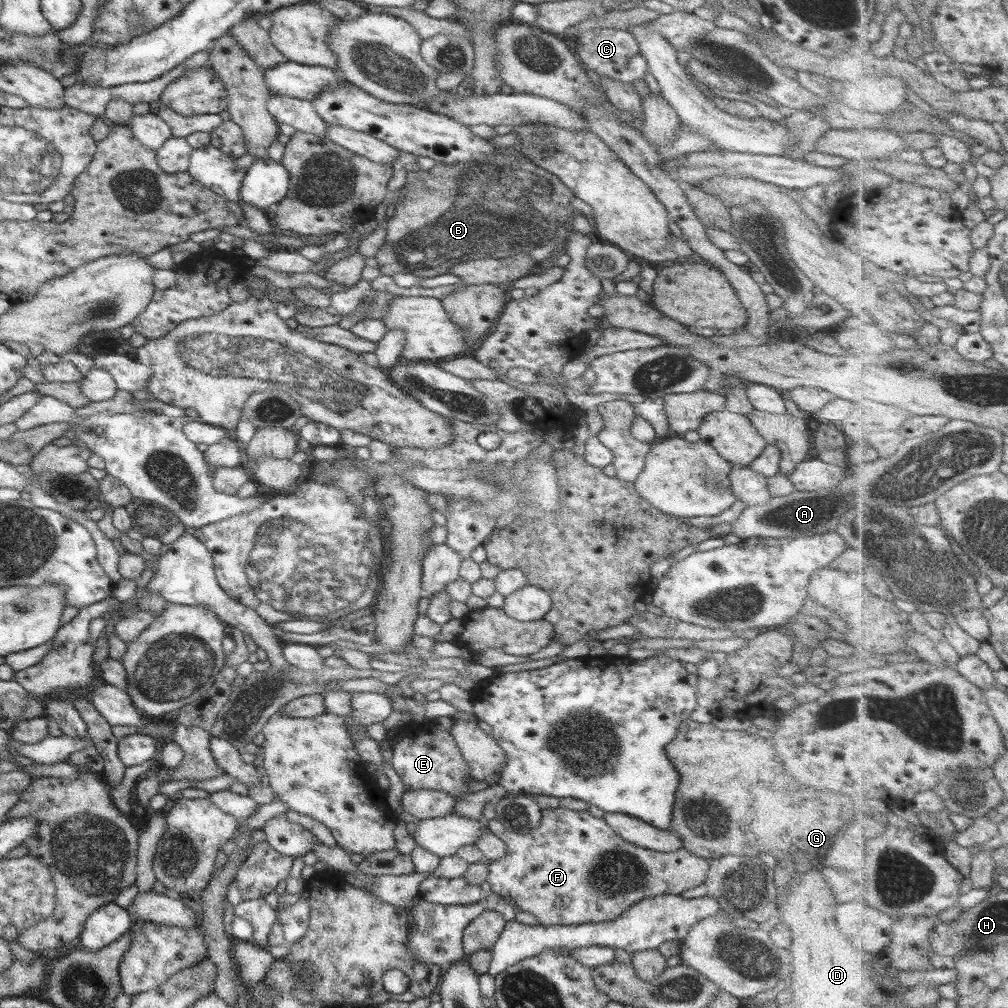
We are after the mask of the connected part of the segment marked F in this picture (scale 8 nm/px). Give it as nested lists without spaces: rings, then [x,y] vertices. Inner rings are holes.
[[[557,807],[540,810],[540,814],[542,819],[536,827],[536,830],[526,834],[518,834],[505,830],[501,827],[501,824],[494,819],[486,821],[487,830],[500,839],[501,842],[503,842],[503,845],[507,848],[507,852],[505,852],[503,858],[499,858],[499,860],[495,860],[495,862],[487,863],[488,875],[486,876],[486,881],[490,886],[489,891],[493,894],[499,894],[501,897],[505,897],[517,910],[533,915],[537,919],[539,925],[545,927],[575,926],[577,924],[608,922],[613,918],[616,918],[616,916],[621,914],[624,910],[627,910],[632,904],[643,900],[643,898],[654,897],[658,894],[679,895],[683,890],[689,890],[689,888],[699,886],[699,884],[704,882],[708,875],[709,863],[707,859],[699,858],[693,854],[687,853],[687,850],[682,848],[679,848],[677,851],[672,851],[671,853],[661,853],[634,846],[619,838],[619,836],[615,835],[613,830],[611,830],[602,819],[593,818],[593,816],[587,811],[575,811]]]

